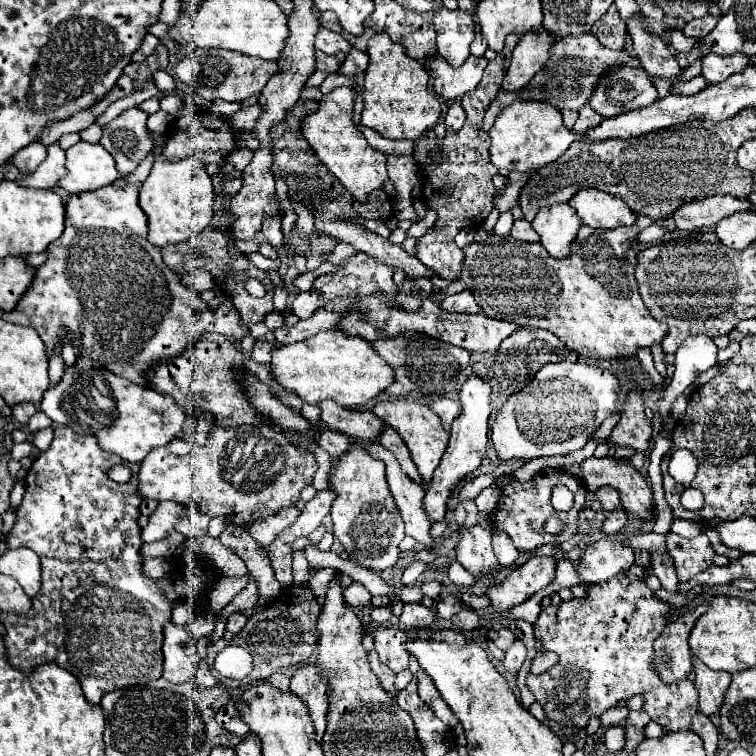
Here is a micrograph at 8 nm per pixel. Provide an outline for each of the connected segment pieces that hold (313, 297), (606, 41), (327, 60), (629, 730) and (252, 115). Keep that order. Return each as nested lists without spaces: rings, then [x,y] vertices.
[[[309,290],[309,292],[301,292],[301,294],[297,294],[295,296],[295,300],[291,302],[291,312],[299,318],[299,320],[305,320],[305,318],[309,318],[313,312],[315,312],[315,308],[319,308],[319,294],[317,292],[313,292],[313,290]]]
[[[615,4],[595,22],[591,32],[607,48],[613,48],[613,50],[623,50],[625,48],[625,22],[621,20]]]
[[[315,52],[315,58],[317,58],[317,68],[313,72],[313,76],[307,80],[307,88],[319,88],[323,84],[323,80],[329,76],[329,74],[335,74],[343,62],[343,56],[337,54],[337,56],[329,56],[325,52]]]
[[[645,710],[639,712],[629,712],[623,728],[625,728],[625,748],[627,752],[631,752],[633,748],[637,748],[637,744],[641,744],[645,740],[645,736],[641,736],[641,728],[645,728],[645,724],[649,724],[649,716]]]
[[[253,104],[249,108],[241,108],[239,112],[235,112],[229,122],[231,122],[231,126],[235,130],[245,132],[245,130],[253,130],[253,126],[255,126],[255,122],[257,122],[259,116],[261,116],[261,106]]]

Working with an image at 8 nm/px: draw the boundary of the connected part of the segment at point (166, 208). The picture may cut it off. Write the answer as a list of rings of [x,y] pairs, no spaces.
[[[159,154],[139,192],[139,204],[149,220],[149,244],[161,248],[197,236],[211,222],[213,200],[215,192],[211,176],[205,172],[199,160],[183,158],[169,162],[163,154]]]

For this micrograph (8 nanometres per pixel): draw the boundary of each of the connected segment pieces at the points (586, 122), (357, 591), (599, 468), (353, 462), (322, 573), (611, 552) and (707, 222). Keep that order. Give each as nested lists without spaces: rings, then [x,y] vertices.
[[[585,104],[585,106],[579,110],[579,120],[575,122],[573,132],[583,134],[587,128],[591,128],[593,124],[597,124],[597,122],[601,122],[601,120],[603,120],[603,118],[601,118],[597,112],[593,112],[593,108],[591,108],[589,104]]]
[[[353,582],[347,590],[345,590],[345,602],[351,608],[365,608],[371,604],[371,594],[357,582]]]
[[[589,458],[581,466],[581,478],[593,492],[603,486],[613,486],[621,492],[621,504],[639,520],[653,518],[653,498],[647,480],[623,458]]]
[[[353,442],[349,450],[331,466],[329,490],[337,494],[331,506],[333,534],[343,544],[349,560],[373,572],[393,568],[399,560],[399,542],[405,538],[405,524],[389,492],[385,464],[371,458],[359,442]]]
[[[323,568],[323,570],[317,570],[311,580],[309,580],[309,586],[313,590],[313,594],[317,598],[323,598],[327,588],[329,588],[329,580],[333,580],[333,576],[339,576],[339,572],[335,568]]]
[[[603,538],[591,544],[577,564],[577,572],[583,582],[605,582],[619,572],[627,572],[635,562],[633,550],[621,542]]]
[[[717,194],[703,200],[695,200],[691,204],[683,204],[673,214],[673,220],[679,230],[691,232],[691,230],[713,228],[725,216],[731,216],[735,212],[745,212],[745,210],[755,210],[755,206],[749,200],[741,200],[729,194]]]

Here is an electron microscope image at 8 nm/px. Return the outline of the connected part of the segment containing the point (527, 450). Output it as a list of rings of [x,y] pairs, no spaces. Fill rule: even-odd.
[[[559,362],[543,366],[521,392],[515,392],[513,396],[507,398],[503,412],[493,422],[491,440],[499,462],[503,464],[517,458],[531,460],[539,456],[563,456],[581,450],[591,440],[593,432],[603,424],[603,420],[609,414],[613,414],[617,406],[617,394],[619,394],[619,378],[611,374],[607,368],[583,362]]]

